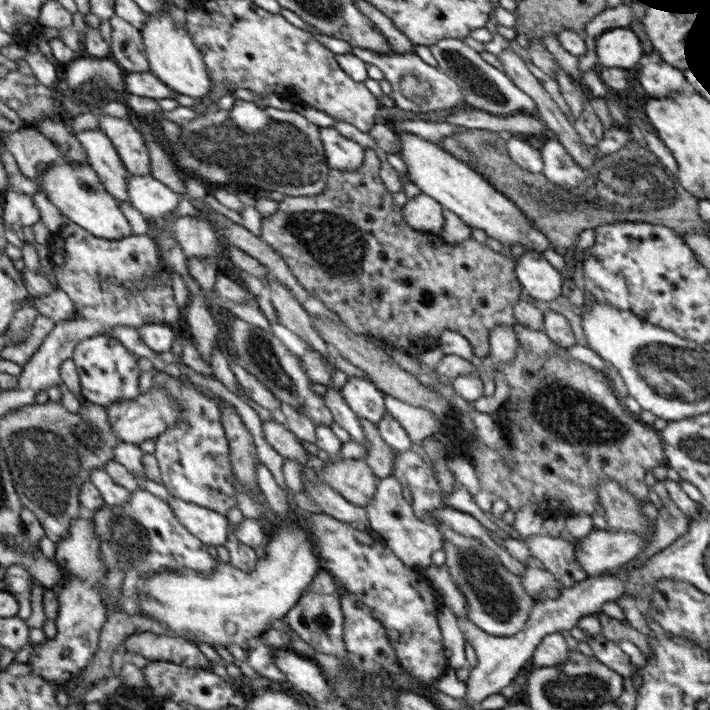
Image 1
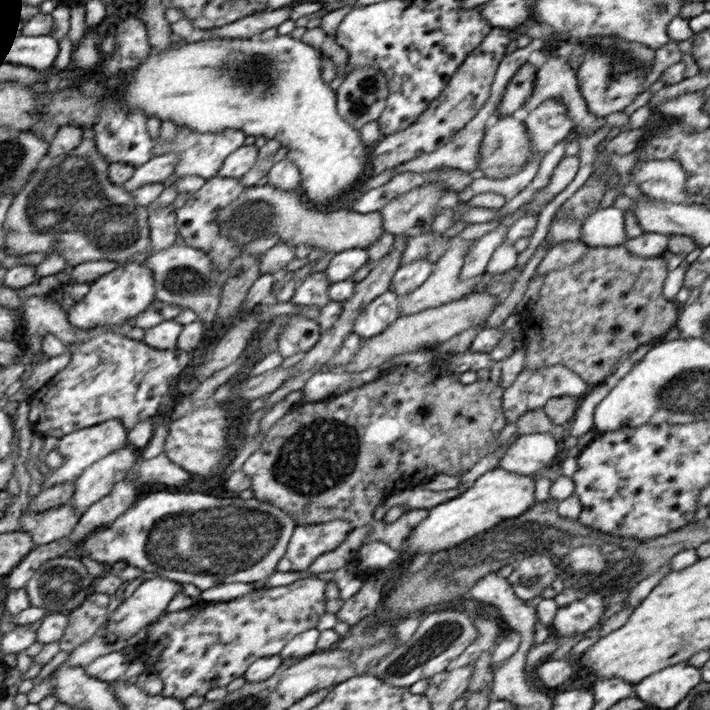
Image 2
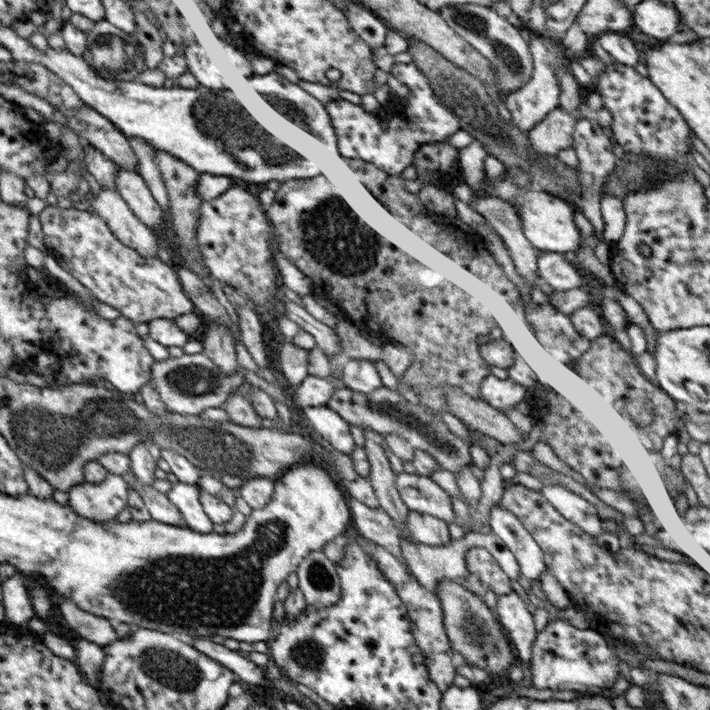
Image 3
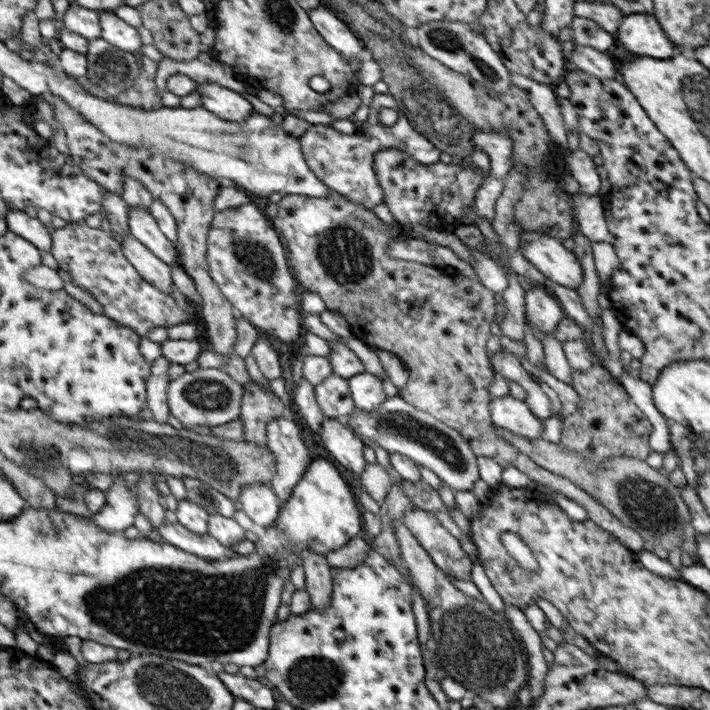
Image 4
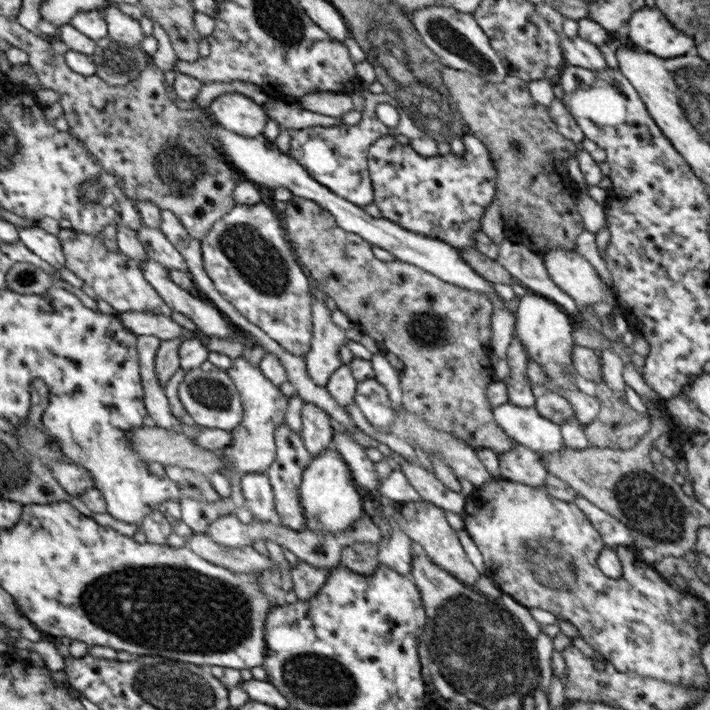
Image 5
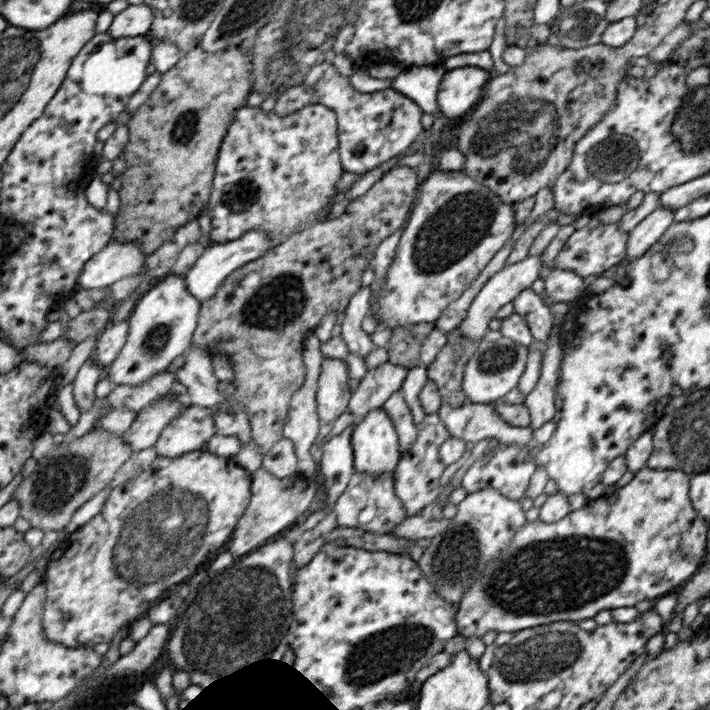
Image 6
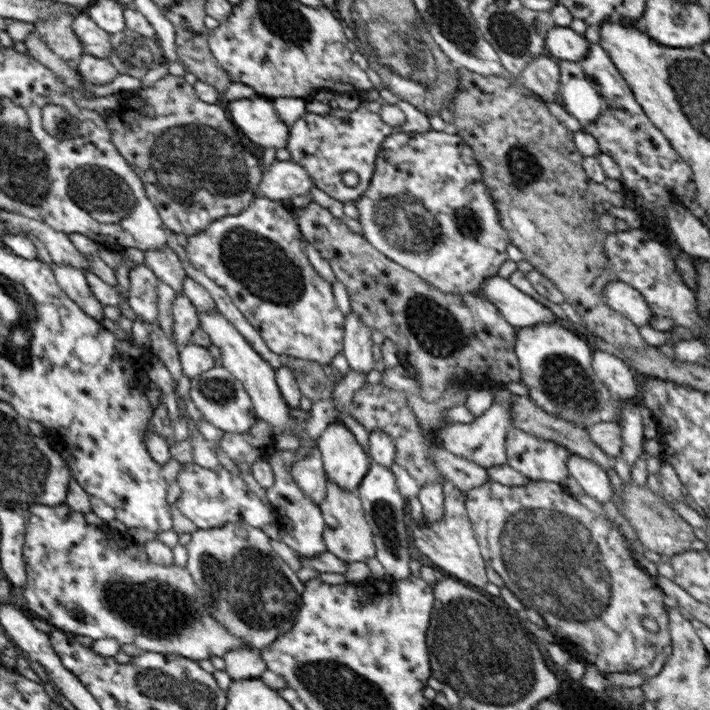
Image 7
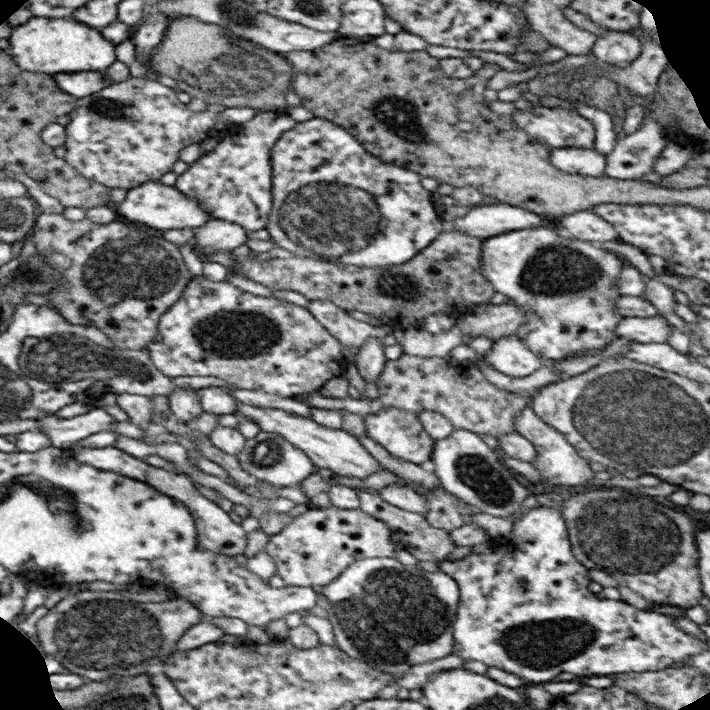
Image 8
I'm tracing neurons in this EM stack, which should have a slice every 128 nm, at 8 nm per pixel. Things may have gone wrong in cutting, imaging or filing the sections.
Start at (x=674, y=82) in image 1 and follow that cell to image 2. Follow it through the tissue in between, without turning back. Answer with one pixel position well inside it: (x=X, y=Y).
(x=608, y=693)

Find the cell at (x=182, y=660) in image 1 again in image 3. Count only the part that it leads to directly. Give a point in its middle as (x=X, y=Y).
(x=246, y=671)

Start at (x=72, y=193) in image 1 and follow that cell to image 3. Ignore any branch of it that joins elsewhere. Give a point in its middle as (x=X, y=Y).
(x=134, y=235)

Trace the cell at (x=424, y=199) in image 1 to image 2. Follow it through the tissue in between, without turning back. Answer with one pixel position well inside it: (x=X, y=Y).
(x=413, y=498)

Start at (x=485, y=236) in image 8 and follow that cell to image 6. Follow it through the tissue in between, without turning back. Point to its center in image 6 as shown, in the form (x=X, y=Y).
(x=219, y=260)

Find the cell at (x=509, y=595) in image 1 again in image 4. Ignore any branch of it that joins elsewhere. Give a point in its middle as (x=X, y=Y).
(x=538, y=667)

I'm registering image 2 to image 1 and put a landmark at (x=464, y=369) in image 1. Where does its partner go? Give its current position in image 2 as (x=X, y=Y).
(x=464, y=359)

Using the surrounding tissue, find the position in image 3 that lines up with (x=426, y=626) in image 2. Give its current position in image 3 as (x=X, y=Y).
(x=491, y=74)

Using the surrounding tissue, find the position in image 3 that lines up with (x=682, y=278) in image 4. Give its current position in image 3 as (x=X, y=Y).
(x=696, y=257)

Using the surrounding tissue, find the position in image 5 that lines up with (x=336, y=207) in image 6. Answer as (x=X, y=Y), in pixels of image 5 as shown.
(x=373, y=236)

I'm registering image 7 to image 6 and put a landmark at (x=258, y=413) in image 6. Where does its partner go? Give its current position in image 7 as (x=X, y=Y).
(x=454, y=441)

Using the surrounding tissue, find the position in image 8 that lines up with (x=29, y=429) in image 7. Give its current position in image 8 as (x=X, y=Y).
(x=123, y=595)

